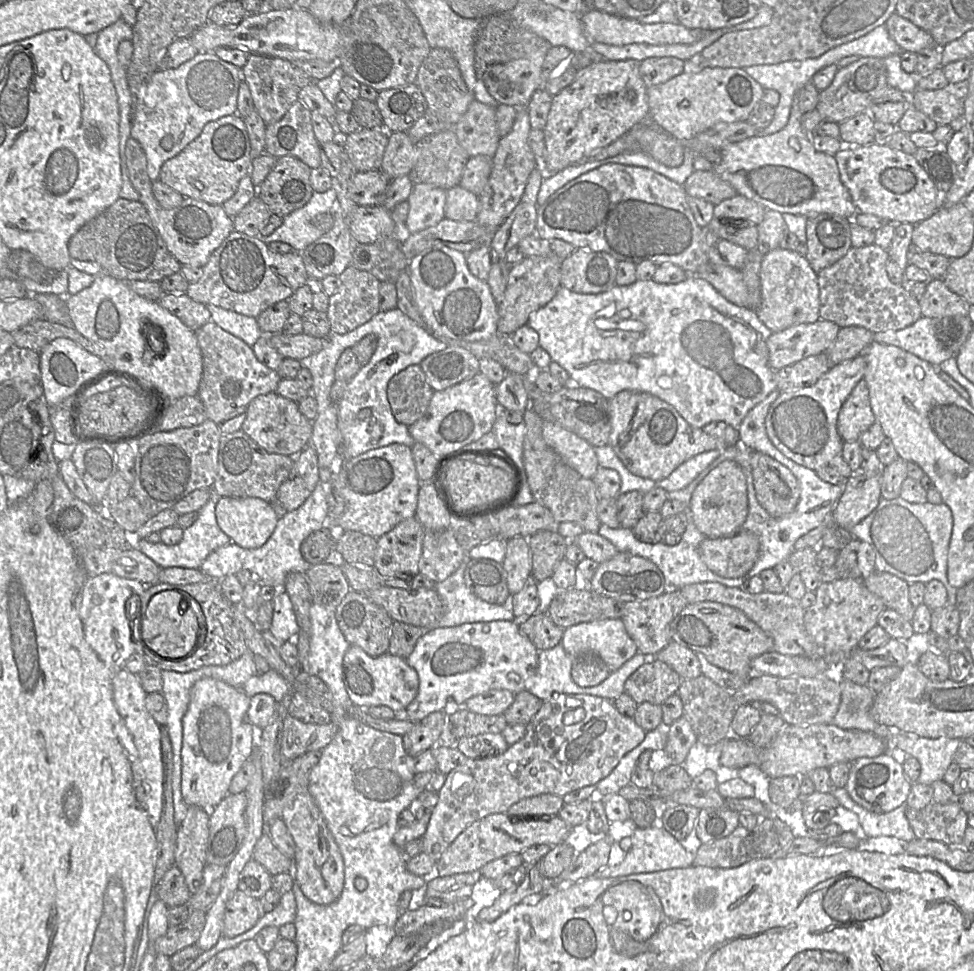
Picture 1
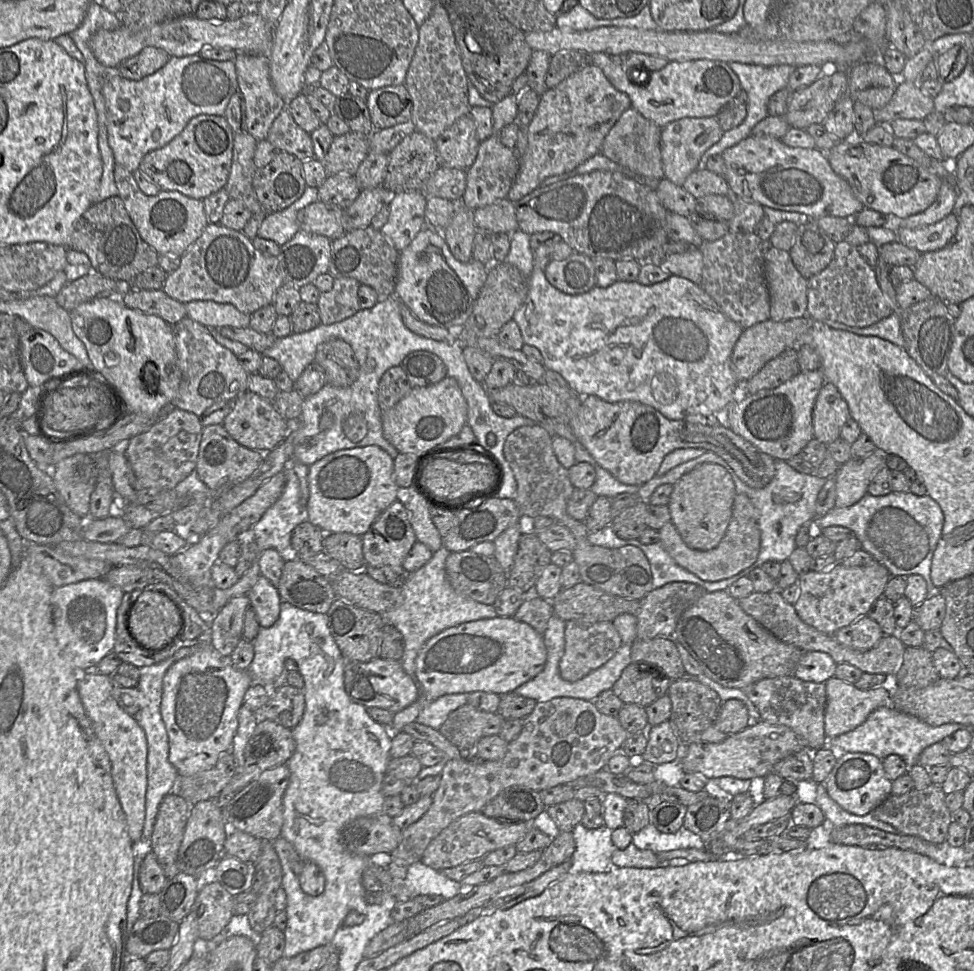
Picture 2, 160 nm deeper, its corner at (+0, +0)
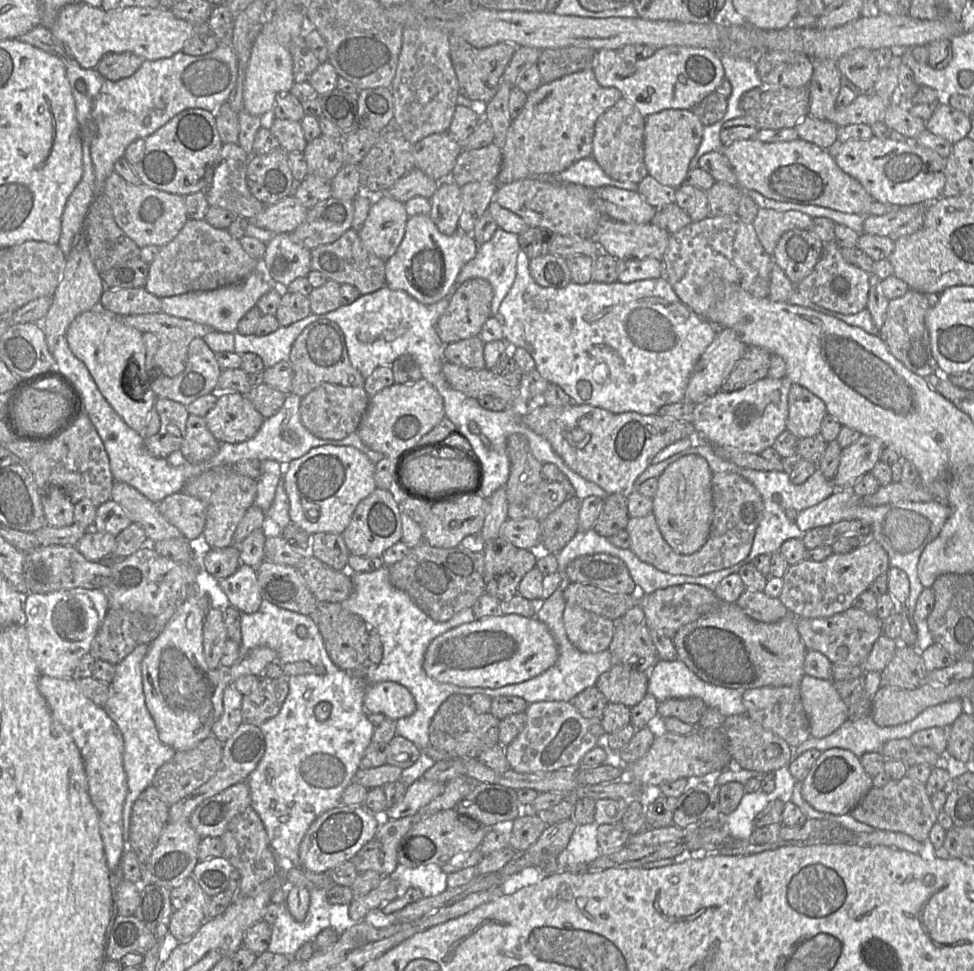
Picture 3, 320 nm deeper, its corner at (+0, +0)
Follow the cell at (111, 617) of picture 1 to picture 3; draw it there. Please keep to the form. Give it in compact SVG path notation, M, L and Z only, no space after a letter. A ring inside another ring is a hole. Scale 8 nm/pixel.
M74 588L47 594L27 594L23 601L23 626L41 675L60 679L80 676L79 661L89 653L108 610L108 599L98 589Z

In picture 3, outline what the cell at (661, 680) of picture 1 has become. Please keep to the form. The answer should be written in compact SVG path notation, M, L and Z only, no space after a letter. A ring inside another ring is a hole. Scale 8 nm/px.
M615 663L602 673L596 687L608 703L623 704L629 708L637 705L648 693L649 673L643 673L632 666Z

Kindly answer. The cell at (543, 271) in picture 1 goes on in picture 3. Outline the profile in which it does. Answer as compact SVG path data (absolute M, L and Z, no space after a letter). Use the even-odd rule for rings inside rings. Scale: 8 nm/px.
M481 278L465 281L449 296L449 303L437 321L436 331L444 344L454 343L463 339L478 336L484 323L491 317L493 299L491 284Z

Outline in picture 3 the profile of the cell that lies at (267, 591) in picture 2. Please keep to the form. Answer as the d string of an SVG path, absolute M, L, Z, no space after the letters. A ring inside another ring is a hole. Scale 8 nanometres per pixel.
M241 564L231 576L218 580L230 606L241 613L251 614L259 609L263 599L260 594L256 569Z

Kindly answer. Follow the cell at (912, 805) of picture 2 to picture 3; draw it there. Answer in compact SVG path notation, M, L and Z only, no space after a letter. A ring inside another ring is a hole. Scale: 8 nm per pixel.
M904 777L900 780L892 779L882 787L873 786L850 815L875 829L902 832L923 843L928 840L930 830L937 823L938 812L932 806L925 784Z

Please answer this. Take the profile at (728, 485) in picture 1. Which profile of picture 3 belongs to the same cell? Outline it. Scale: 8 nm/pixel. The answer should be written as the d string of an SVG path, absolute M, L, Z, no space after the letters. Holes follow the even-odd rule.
M689 454L667 466L657 478L658 487L652 498L653 515L663 538L679 554L697 552L708 539L713 519L712 476L703 457Z

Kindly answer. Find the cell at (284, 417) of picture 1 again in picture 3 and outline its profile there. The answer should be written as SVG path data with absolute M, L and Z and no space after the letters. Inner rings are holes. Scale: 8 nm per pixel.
M218 393L215 406L204 418L209 431L220 443L251 439L265 420L241 393Z

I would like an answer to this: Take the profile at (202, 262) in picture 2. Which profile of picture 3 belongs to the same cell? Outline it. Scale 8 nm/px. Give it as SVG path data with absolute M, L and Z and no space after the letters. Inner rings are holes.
M189 219L172 241L159 247L159 253L149 264L144 288L159 298L173 297L235 284L259 269L261 262L248 255L226 229L214 228L205 220Z

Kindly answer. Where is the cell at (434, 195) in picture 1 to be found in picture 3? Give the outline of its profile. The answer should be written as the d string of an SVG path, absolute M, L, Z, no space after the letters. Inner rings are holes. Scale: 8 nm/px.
M379 195L358 231L363 246L383 260L397 251L405 234L408 214L404 203L389 195Z

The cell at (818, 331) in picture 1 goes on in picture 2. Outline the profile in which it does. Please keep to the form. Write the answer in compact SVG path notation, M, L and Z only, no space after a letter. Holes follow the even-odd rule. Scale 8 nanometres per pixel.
M808 315L784 322L767 319L752 327L743 329L731 355L731 366L739 383L754 376L766 363L777 357L786 349L796 349L800 344L800 337L809 331L816 322Z

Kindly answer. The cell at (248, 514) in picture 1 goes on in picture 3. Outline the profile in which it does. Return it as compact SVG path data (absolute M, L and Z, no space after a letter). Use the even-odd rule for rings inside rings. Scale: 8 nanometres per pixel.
M190 595L170 618L162 632L150 643L148 652L141 662L145 703L151 714L159 739L175 751L186 751L197 746L212 735L212 727L223 713L223 693L225 688L244 675L261 675L267 664L278 662L277 652L260 646L252 649L241 648L239 658L230 666L210 668L203 653L203 625L211 608L207 595Z

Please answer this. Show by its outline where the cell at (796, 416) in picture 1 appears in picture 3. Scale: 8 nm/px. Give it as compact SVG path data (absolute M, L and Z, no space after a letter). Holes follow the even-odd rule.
M766 377L736 391L717 392L704 402L693 405L692 425L696 435L711 446L729 446L760 454L772 447L777 437L786 431L791 386L792 382L786 377Z

